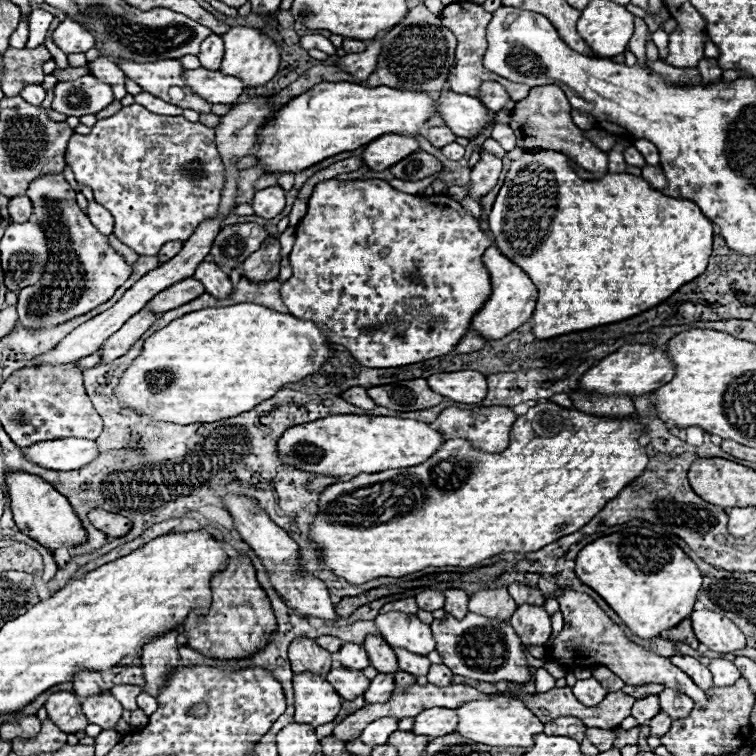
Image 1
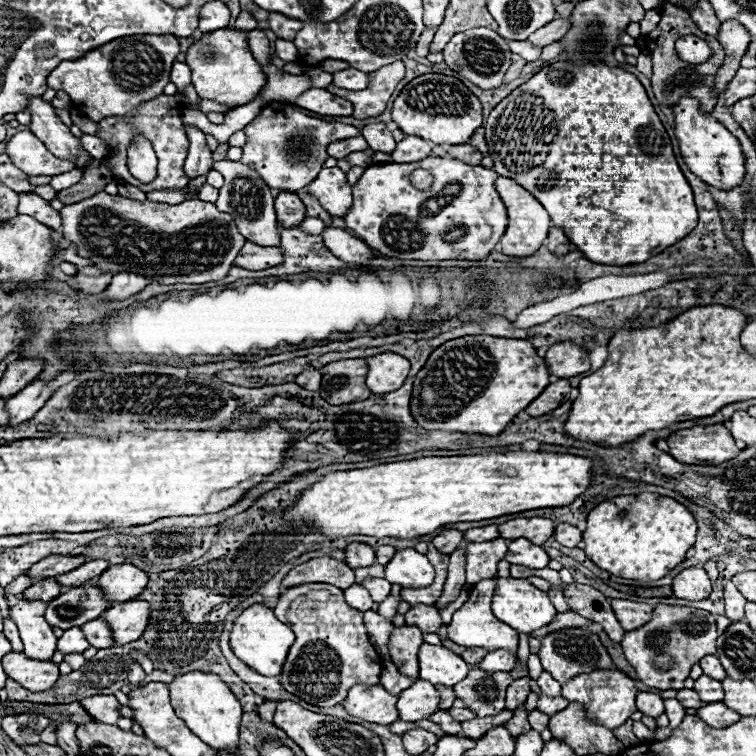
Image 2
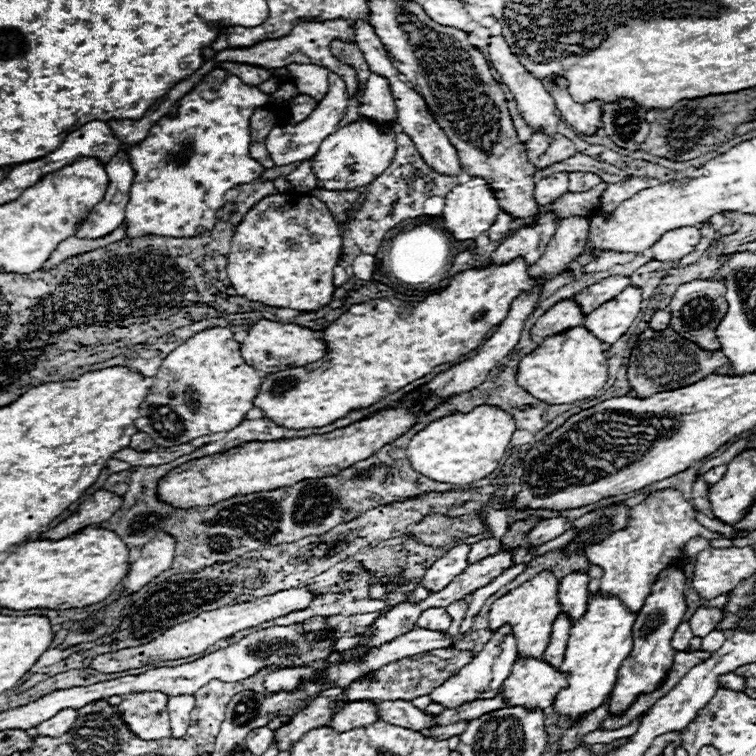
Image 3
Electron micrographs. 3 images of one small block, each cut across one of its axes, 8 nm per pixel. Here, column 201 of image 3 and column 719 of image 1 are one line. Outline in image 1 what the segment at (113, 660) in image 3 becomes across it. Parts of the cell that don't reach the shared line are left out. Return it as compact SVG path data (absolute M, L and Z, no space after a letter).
M698 610L692 612L690 618L696 638L700 640L700 644L706 644L710 650L720 654L730 654L746 646L746 636L732 620L724 618L722 614L710 610Z

